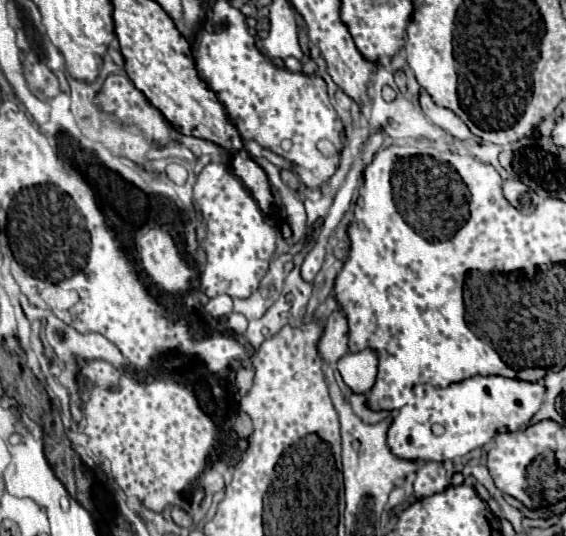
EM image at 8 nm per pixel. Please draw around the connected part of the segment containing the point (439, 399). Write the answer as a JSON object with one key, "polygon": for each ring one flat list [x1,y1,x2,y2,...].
{"polygon":[[469,377,447,387,415,385,413,399,393,411,393,423,387,431,387,445,397,459,427,463,453,461,473,449,491,443,499,433,513,433,525,427,543,403,545,389,539,383,527,383,509,377]]}

